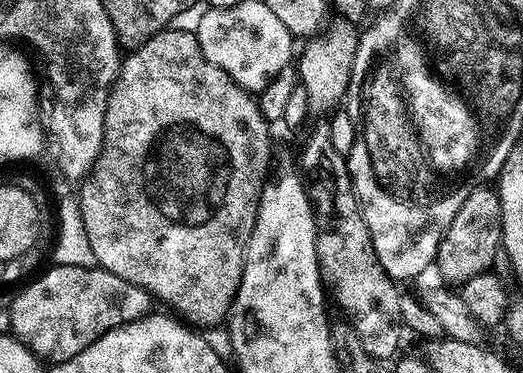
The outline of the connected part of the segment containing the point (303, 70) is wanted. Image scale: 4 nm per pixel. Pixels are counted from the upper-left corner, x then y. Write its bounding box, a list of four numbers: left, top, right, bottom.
[298,22,360,116]

